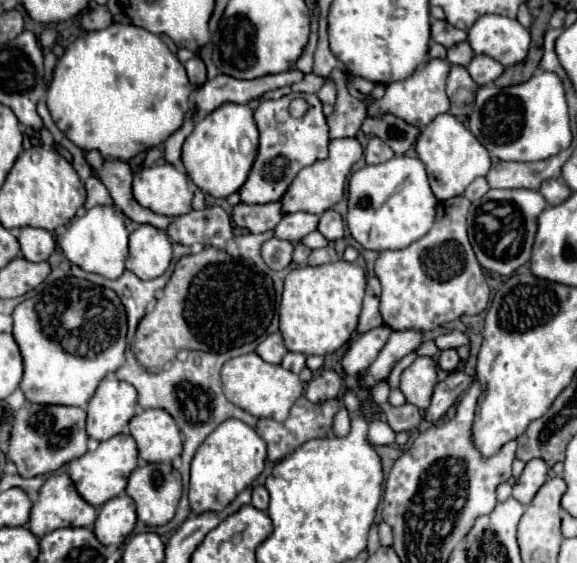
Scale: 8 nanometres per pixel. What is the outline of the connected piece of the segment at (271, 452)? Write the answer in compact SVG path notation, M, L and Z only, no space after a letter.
M299 397L297 403L293 405L289 417L283 423L281 421L273 421L273 419L259 419L255 431L267 443L267 457L271 461L277 461L277 459L287 457L289 453L293 453L299 445L303 445L309 439L329 437L331 435L331 423L333 423L333 417L335 417L337 409L339 409L339 403L335 399L331 399L331 401L323 403L323 405L313 405L309 399Z

